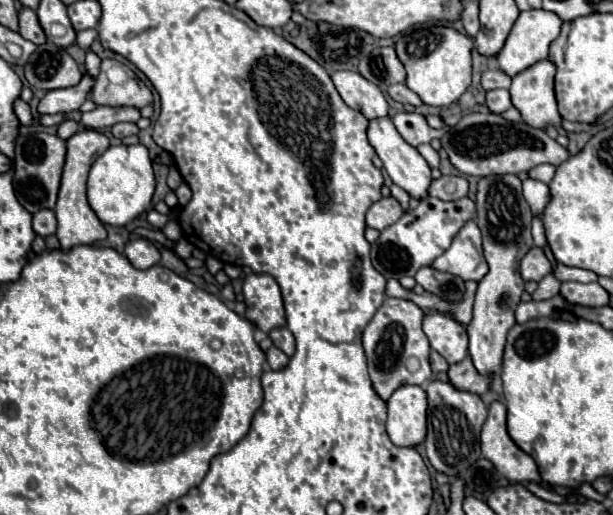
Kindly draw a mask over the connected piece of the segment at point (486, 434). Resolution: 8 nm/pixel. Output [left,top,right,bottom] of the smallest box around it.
[481,401,541,483]

